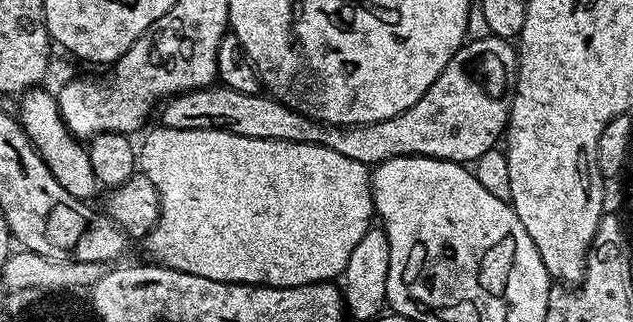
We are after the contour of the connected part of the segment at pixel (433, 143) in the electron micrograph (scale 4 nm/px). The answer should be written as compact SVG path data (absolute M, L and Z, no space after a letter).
M491 36L467 41L455 52L452 60L448 60L448 64L442 69L442 75L430 85L428 92L424 92L424 96L420 96L420 100L412 104L412 108L388 120L364 126L328 126L288 108L283 102L278 102L265 93L236 92L227 86L215 84L205 86L203 90L187 90L184 94L175 94L173 98L165 99L161 107L163 110L160 122L162 126L177 130L223 130L236 136L252 136L256 140L307 142L332 148L332 152L340 152L340 156L348 156L348 160L360 160L371 168L377 167L379 162L387 162L393 158L443 158L445 162L471 164L477 158L484 157L497 142L499 145L500 139L505 135L510 121L510 103L517 72L518 51L515 43Z

